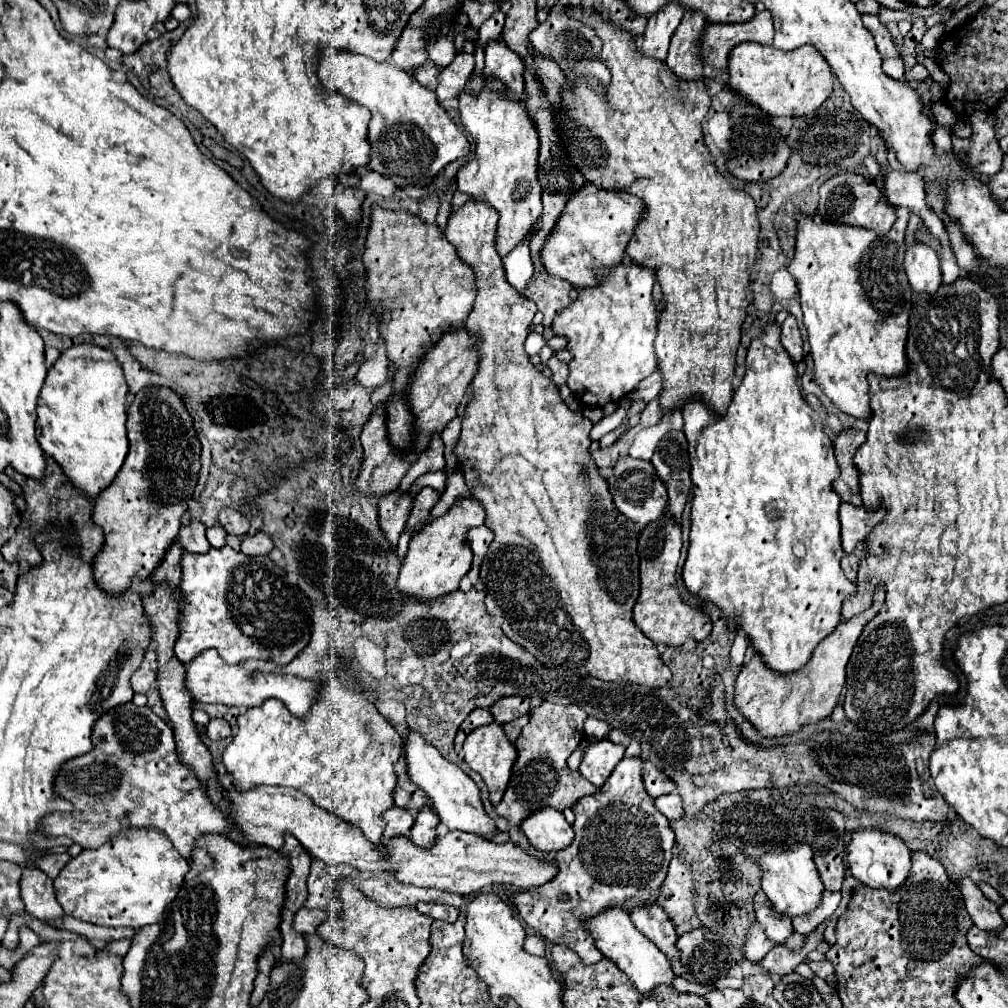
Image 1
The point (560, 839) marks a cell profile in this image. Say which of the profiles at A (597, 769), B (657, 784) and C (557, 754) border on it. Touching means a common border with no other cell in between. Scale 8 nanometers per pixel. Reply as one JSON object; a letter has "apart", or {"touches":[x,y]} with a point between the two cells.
{"A":"apart","B":"apart","C":{"touches":[540,808]}}

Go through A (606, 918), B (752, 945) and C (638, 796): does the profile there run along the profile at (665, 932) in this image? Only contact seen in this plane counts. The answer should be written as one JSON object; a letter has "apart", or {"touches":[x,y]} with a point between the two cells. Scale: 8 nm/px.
{"A":{"touches":[648,938]},"B":"apart","C":{"touches":[642,905]}}

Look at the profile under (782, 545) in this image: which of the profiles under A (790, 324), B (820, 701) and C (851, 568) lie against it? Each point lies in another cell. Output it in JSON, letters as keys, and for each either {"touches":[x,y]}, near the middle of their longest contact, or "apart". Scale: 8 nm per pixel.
{"A":{"touches":[784,348]},"B":{"touches":[807,659]},"C":{"touches":[844,572]}}

